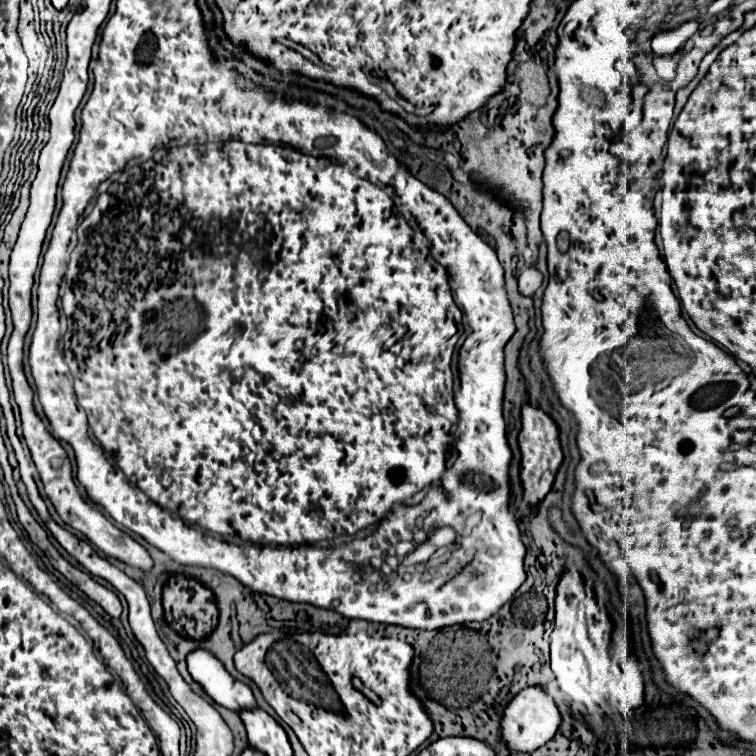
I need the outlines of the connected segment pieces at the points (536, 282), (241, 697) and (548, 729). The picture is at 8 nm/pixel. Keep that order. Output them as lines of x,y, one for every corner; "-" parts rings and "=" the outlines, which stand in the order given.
534,265
526,267
518,279
518,285
524,295
532,295
542,285
542,273
=
196,649
188,657
188,671
196,683
222,707
230,711
246,711
256,709
256,699
246,683
236,681
224,665
208,651
=
542,685
526,687
504,709
502,737
508,743
508,747
514,749
514,751
534,751
534,749
542,747
544,743
548,743
556,735
556,731
560,727
560,721
562,721
560,711
554,705
550,693

